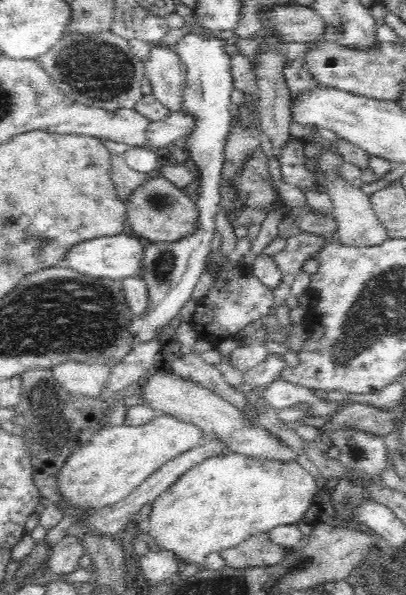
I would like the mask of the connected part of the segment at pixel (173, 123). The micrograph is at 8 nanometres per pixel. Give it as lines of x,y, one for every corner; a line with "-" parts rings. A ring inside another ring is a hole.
185,108
169,113
166,118
151,121
149,124
149,144
162,151
170,142
186,138
197,126
197,116

